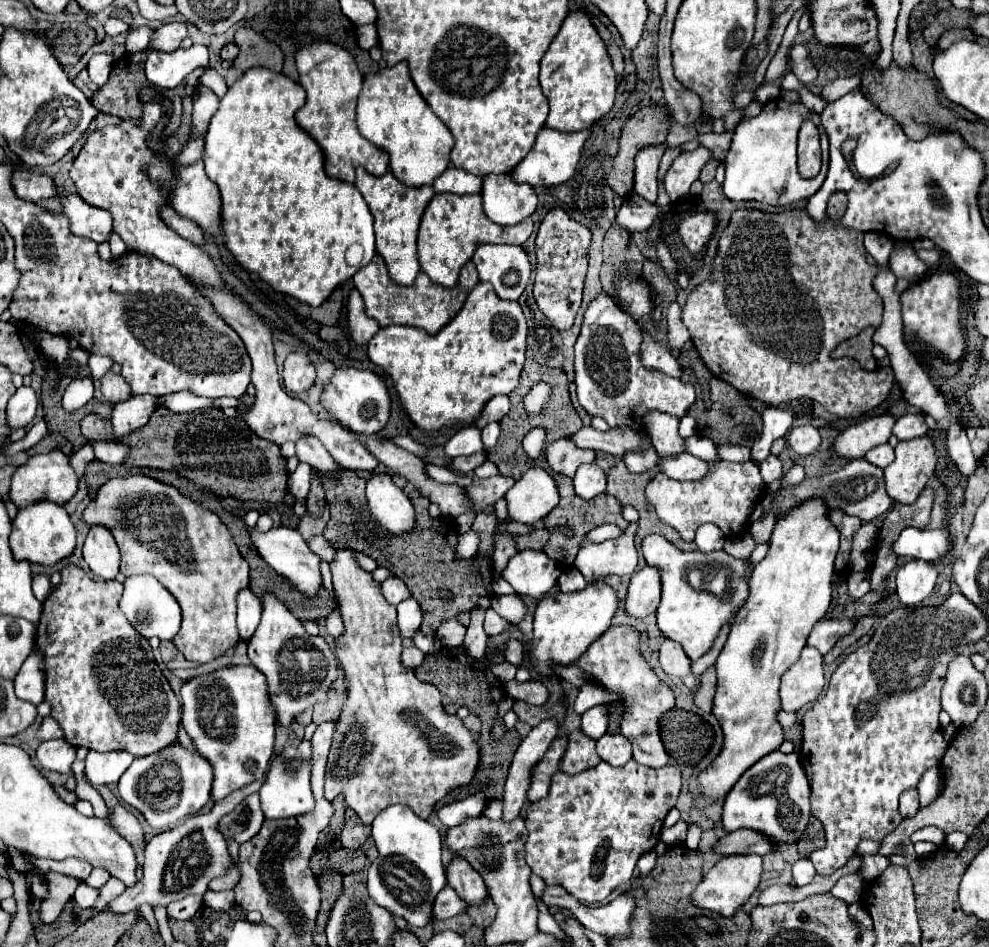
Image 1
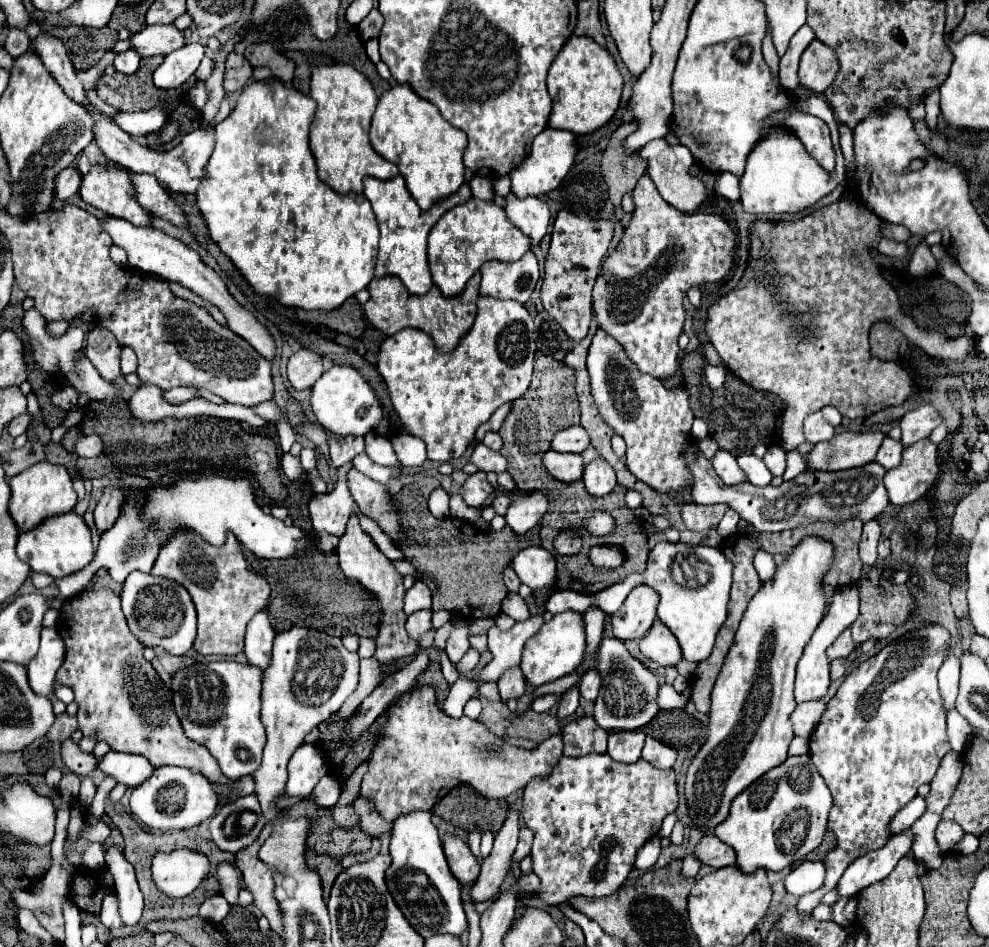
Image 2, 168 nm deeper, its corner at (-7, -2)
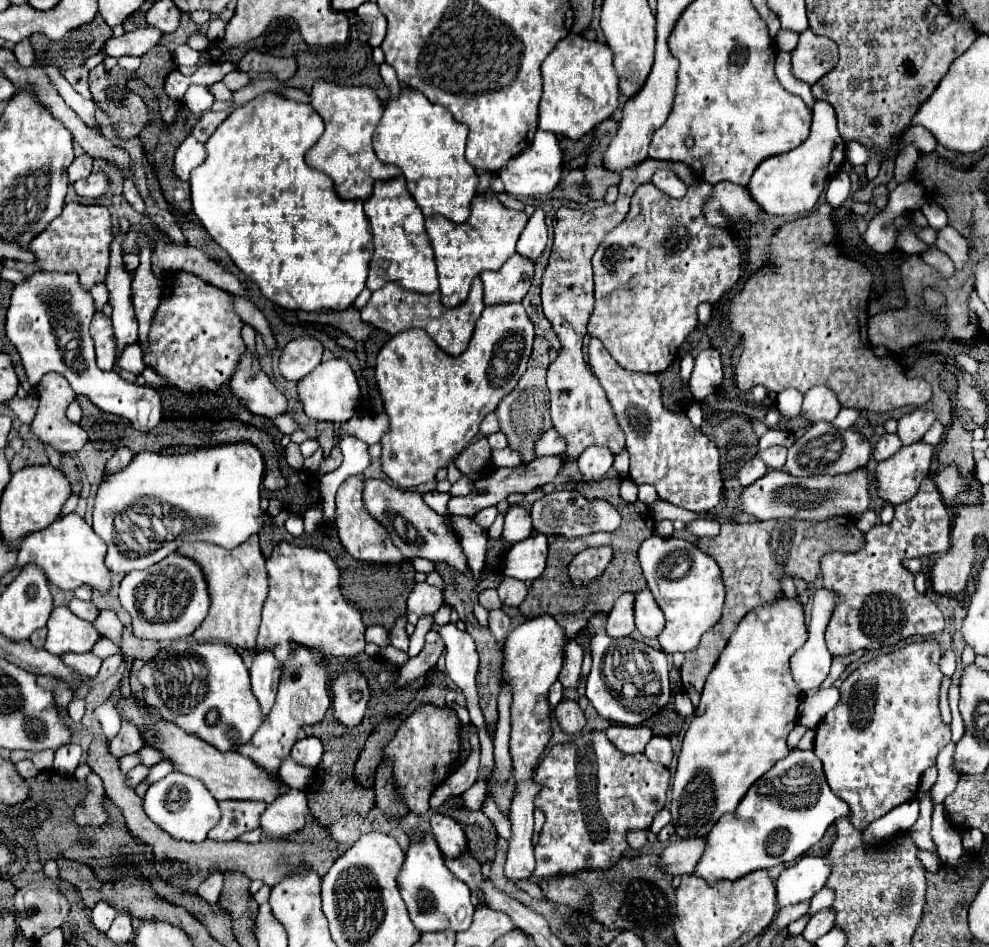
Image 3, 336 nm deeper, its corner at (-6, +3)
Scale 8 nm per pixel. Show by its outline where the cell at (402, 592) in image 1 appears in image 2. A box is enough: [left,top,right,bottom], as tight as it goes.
[404,582,432,614]

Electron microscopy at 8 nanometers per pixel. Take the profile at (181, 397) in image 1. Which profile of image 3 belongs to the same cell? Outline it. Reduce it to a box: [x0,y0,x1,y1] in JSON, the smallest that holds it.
[7,271,161,431]

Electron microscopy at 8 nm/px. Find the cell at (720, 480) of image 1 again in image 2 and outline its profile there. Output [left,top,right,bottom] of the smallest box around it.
[680,502,730,534]

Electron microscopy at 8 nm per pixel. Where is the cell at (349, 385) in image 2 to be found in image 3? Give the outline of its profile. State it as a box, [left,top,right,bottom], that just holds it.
[297,359,361,421]

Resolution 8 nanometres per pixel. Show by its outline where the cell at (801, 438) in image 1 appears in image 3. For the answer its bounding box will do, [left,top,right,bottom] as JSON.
[801,385,841,423]

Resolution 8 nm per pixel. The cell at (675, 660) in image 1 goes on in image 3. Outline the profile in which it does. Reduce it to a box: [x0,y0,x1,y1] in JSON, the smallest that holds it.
[633,589,665,639]

